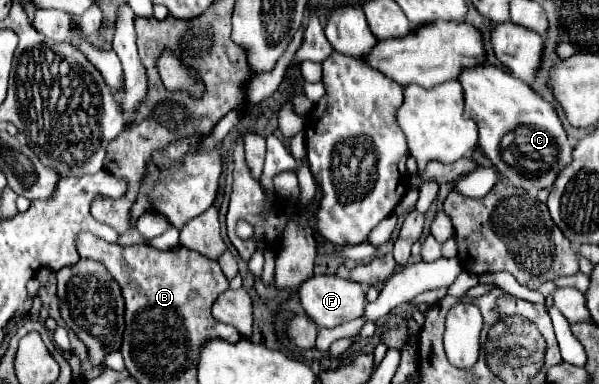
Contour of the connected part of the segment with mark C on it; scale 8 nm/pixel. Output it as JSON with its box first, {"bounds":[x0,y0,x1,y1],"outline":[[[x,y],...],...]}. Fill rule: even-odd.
{"bounds":[459,64,573,190],"outline":[[[493,64],[469,68],[469,70],[461,72],[459,82],[465,92],[465,116],[475,120],[475,124],[479,128],[479,148],[485,152],[485,156],[497,168],[501,178],[505,178],[515,188],[523,188],[523,190],[551,188],[555,182],[555,176],[561,172],[561,168],[565,168],[573,160],[573,154],[571,154],[573,148],[567,140],[567,132],[565,132],[563,122],[557,116],[555,108],[547,100],[543,100],[523,80],[515,78],[511,72],[501,70]]]}

